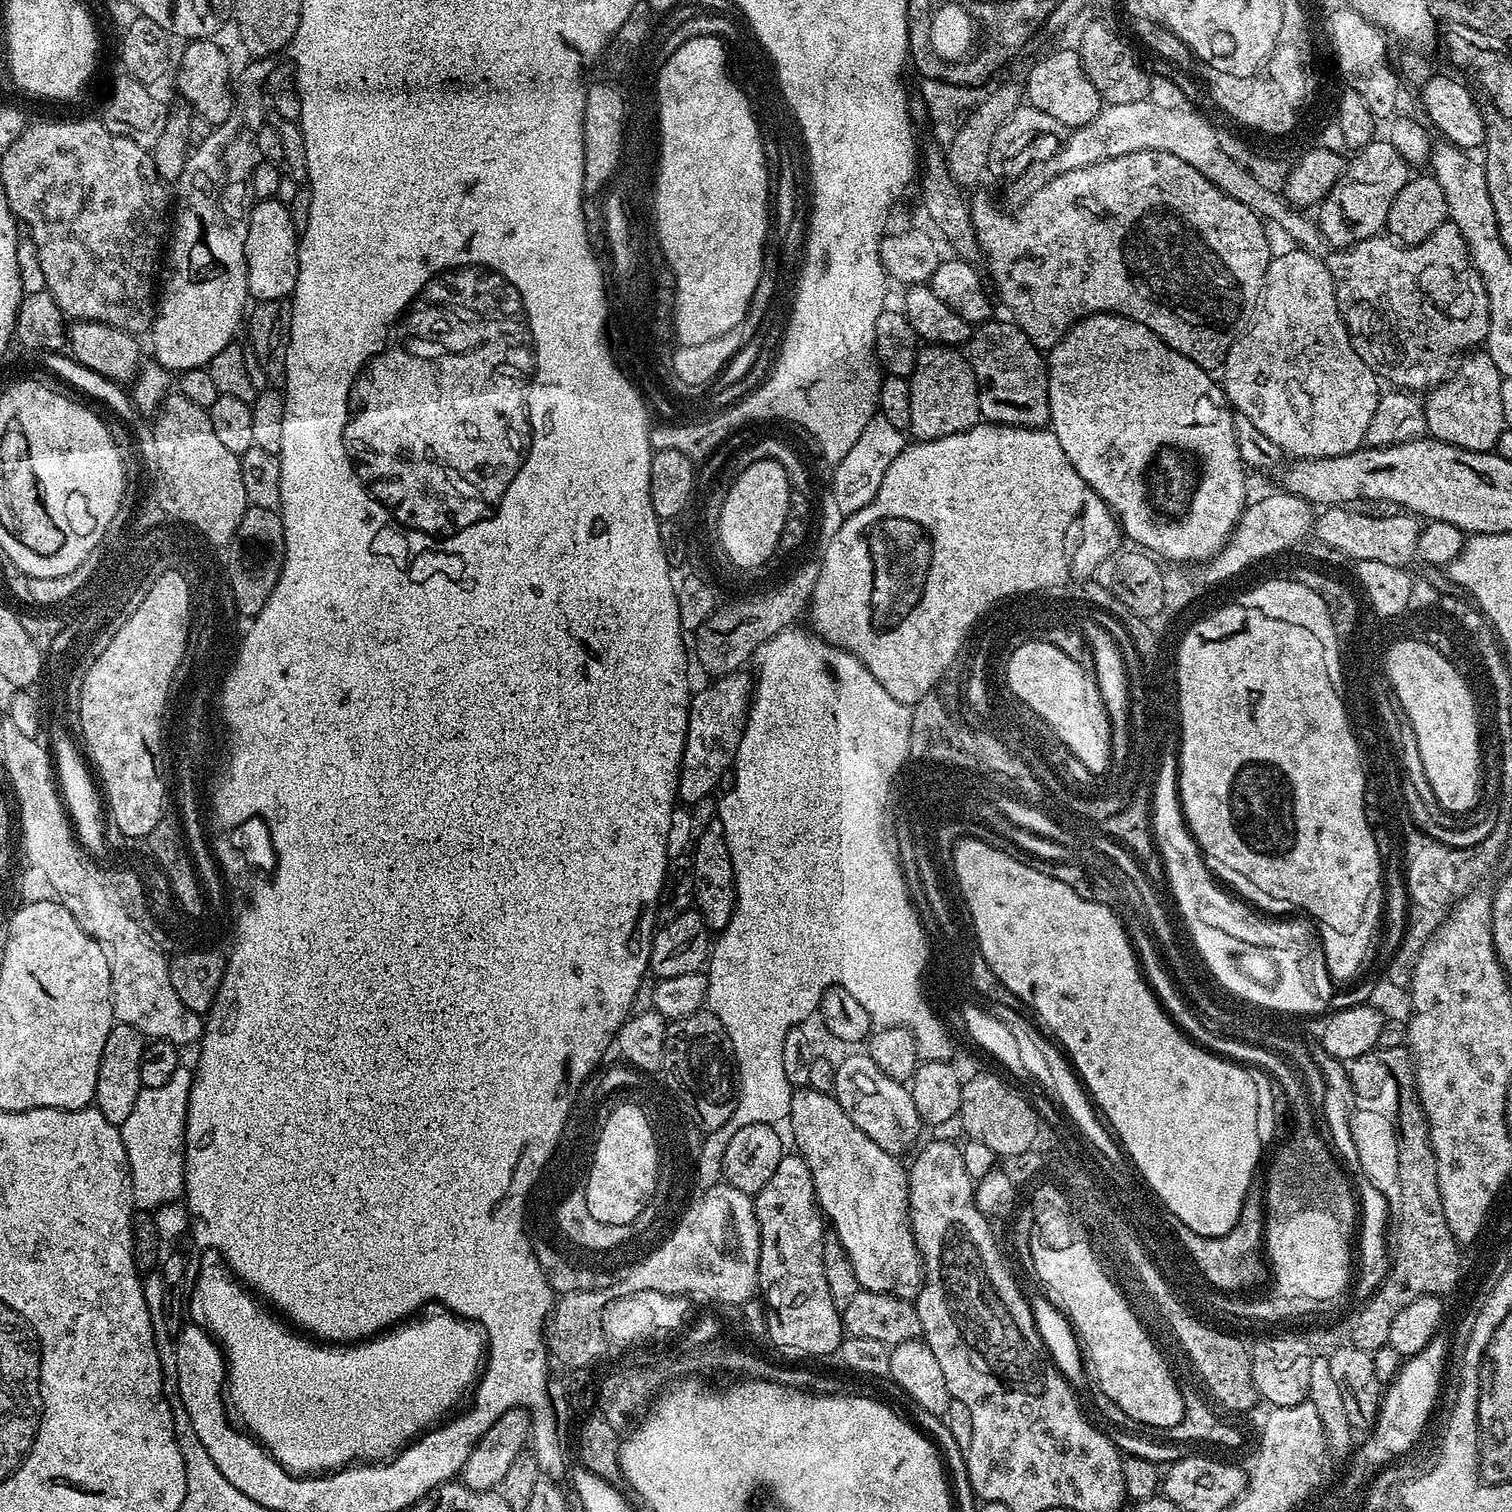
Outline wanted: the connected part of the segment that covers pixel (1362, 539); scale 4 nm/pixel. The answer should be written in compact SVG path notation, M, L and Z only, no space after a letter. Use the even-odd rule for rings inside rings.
M1328 506L1323 509L1324 512L1315 517L1314 536L1321 540L1320 544L1325 549L1341 551L1342 554L1351 560L1369 560L1370 562L1386 562L1386 566L1401 566L1407 556L1412 554L1416 556L1416 547L1418 546L1418 534L1422 527L1421 521L1412 514L1401 514L1394 518L1372 518L1362 510L1356 510L1348 506Z

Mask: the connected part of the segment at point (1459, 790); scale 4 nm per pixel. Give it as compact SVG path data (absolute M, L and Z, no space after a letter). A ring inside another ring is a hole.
M1420 644L1392 645L1386 665L1389 680L1408 715L1414 738L1417 739L1422 770L1432 791L1431 799L1437 800L1448 812L1471 813L1482 800L1482 722L1473 719L1472 700L1469 699L1468 690L1461 683L1460 677L1456 676L1456 672L1453 672L1454 666L1445 663L1436 652L1431 652Z

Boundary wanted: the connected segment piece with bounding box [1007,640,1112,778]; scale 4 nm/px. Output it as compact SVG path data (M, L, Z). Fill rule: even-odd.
M1027 640L1024 644L1018 644L1012 651L1012 656L1008 660L1007 675L1007 684L1013 695L1026 702L1026 705L1050 726L1050 730L1068 748L1070 754L1078 758L1079 762L1086 766L1086 770L1092 772L1093 777L1100 778L1104 771L1107 773L1111 769L1112 727L1104 709L1102 694L1096 685L1096 677L1089 669L1078 666L1074 658L1070 658L1050 642Z

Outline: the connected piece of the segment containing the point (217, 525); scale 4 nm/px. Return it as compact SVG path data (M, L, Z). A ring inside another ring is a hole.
M170 394L164 399L150 425L153 428L156 449L162 465L167 509L176 516L184 517L184 520L191 520L197 533L209 545L227 546L238 530L238 522L242 522L242 514L246 514L250 507L242 483L240 457L226 450L226 446L222 446L222 441L214 434L214 426L210 426L208 410L179 394Z

